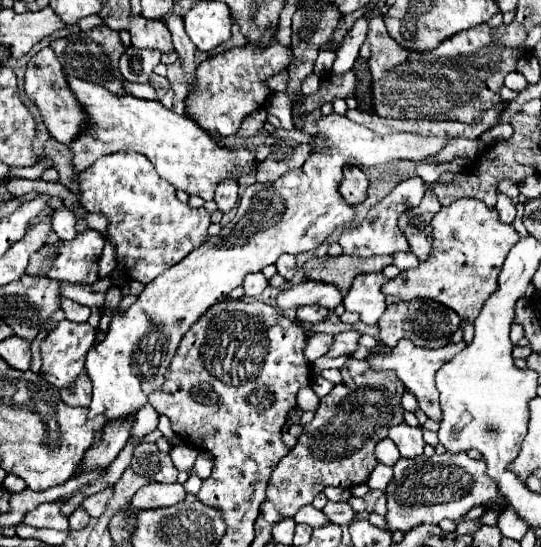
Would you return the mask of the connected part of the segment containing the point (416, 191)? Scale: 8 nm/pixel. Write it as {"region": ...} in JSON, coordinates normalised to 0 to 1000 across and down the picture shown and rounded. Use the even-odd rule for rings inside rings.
{"region":[[[756,325],[745,329],[741,336],[734,336],[693,380],[686,380],[686,388],[678,391],[678,399],[671,402],[667,413],[652,417],[652,420],[638,420],[627,435],[627,446],[634,453],[638,464],[649,468],[708,468],[708,464],[730,464],[730,461],[749,461],[756,457],[756,446],[745,431],[745,424],[734,413],[734,402],[745,388],[752,388],[756,380],[771,377],[782,362],[782,329],[778,325]]]}

